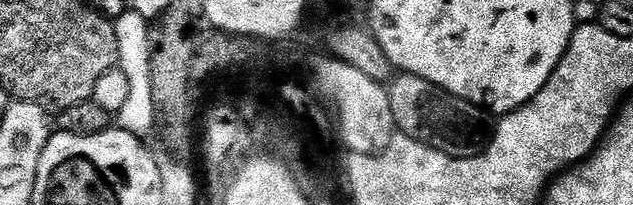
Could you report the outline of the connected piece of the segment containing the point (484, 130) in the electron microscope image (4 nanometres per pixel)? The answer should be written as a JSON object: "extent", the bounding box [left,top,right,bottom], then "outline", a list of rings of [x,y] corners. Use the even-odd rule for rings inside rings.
{"extent":[388,73,494,158],"outline":[[[398,73],[388,83],[389,99],[391,100],[391,116],[393,125],[406,138],[414,138],[447,156],[456,158],[474,158],[476,154],[484,154],[485,149],[493,140],[494,127],[489,126],[490,115],[482,110],[480,106],[471,104],[427,80],[423,80],[414,74]]]}

